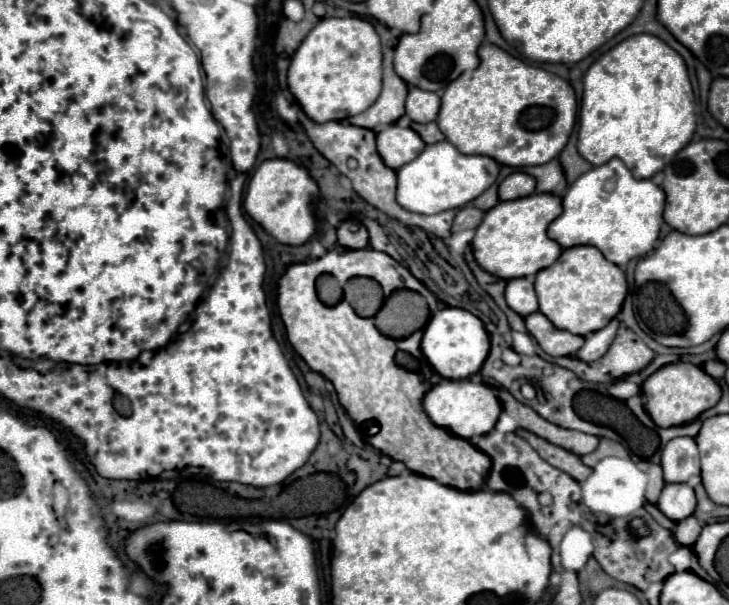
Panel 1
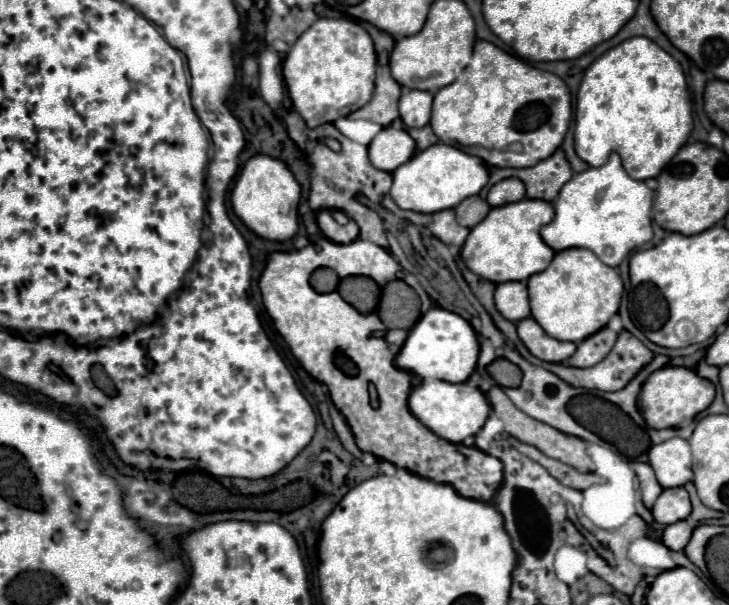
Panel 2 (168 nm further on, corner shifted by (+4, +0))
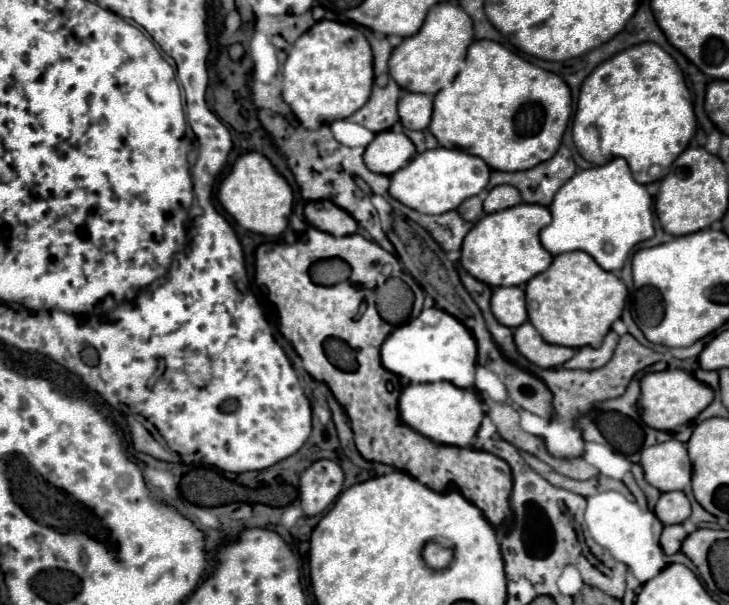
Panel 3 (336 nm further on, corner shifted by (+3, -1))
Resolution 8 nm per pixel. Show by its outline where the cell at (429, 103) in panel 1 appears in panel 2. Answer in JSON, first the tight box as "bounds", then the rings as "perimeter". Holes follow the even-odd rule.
{"bounds":[398,91,432,127],"perimeter":[[[406,91],[398,103],[400,117],[406,127],[424,127],[430,121],[432,93],[428,91]]]}

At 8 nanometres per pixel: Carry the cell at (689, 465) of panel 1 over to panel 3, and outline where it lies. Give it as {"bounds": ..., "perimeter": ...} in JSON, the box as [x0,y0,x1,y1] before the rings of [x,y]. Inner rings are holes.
{"bounds":[639,440,691,492],"perimeter":[[[679,440],[655,444],[643,450],[639,460],[645,480],[659,492],[685,490],[691,484],[691,462],[687,446]]]}

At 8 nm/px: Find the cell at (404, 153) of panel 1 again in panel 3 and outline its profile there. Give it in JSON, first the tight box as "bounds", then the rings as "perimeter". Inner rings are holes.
{"bounds":[365,130,417,176],"perimeter":[[[385,130],[375,134],[373,142],[365,148],[365,164],[371,172],[391,176],[393,172],[409,164],[415,154],[417,150],[413,142],[403,132]]]}

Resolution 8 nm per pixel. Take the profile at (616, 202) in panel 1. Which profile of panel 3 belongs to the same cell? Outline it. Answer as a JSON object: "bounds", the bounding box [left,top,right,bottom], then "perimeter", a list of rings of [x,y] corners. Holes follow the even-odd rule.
{"bounds":[541,158,655,272],"perimeter":[[[623,158],[577,172],[559,188],[549,212],[553,220],[541,230],[543,248],[553,256],[573,250],[587,252],[607,272],[619,272],[631,250],[655,234],[651,196],[643,184],[633,180]]]}

